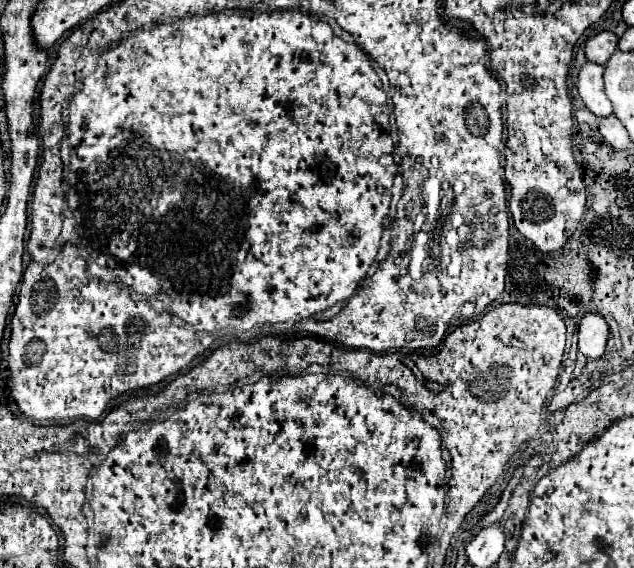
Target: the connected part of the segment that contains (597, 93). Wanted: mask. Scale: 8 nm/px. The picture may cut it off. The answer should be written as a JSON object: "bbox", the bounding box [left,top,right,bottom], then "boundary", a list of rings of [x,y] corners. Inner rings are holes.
{"bbox":[576,62,612,118],"boundary":[[[586,62],[586,64],[580,68],[580,72],[578,72],[578,82],[576,82],[576,88],[578,88],[578,94],[580,94],[582,102],[584,102],[586,108],[588,108],[590,112],[594,112],[598,118],[604,118],[604,116],[610,116],[610,114],[612,114],[612,104],[610,104],[610,100],[606,98],[602,74],[604,74],[604,68],[602,68],[600,64]]]}

